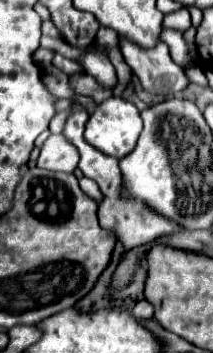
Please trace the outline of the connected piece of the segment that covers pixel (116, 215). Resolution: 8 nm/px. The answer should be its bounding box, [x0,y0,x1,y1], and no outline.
[64,111,182,249]

